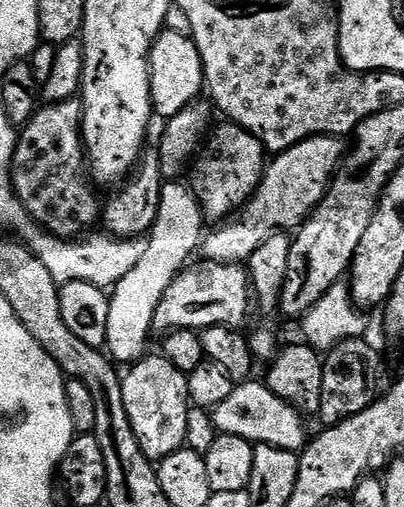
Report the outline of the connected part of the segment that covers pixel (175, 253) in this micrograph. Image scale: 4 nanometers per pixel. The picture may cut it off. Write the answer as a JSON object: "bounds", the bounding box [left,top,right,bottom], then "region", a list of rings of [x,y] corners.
{"bounds":[104,179,204,367],"region":[[[178,179],[167,180],[160,191],[160,211],[156,215],[156,223],[150,228],[146,250],[140,263],[136,263],[136,267],[132,267],[132,271],[128,271],[128,275],[124,275],[124,279],[117,281],[108,293],[110,299],[108,303],[108,335],[104,349],[111,361],[122,367],[129,367],[147,356],[146,340],[152,337],[156,307],[160,307],[160,299],[164,299],[164,291],[168,291],[168,287],[177,279],[178,274],[191,264],[190,256],[199,252],[204,236],[202,225],[204,226],[202,208],[189,184]]]}

